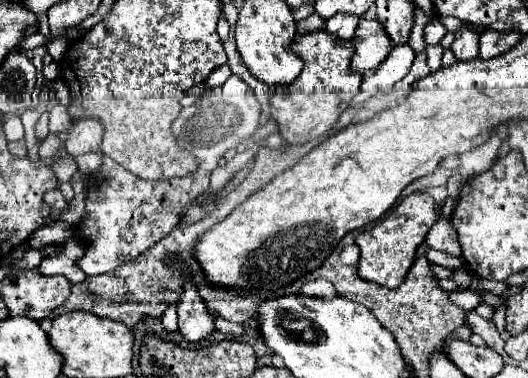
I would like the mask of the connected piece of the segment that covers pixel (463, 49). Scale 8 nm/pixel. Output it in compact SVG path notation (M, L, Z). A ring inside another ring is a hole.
M459 29L455 33L451 51L457 61L469 61L469 59L479 57L479 33L471 29Z

